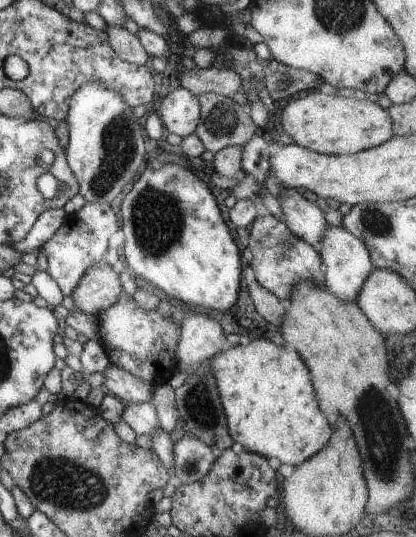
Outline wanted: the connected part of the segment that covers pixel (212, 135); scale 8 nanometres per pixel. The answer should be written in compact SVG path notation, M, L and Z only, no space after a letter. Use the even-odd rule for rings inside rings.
M203 93L198 96L201 120L196 128L197 136L209 152L216 153L222 148L244 146L260 129L250 116L246 105L239 105L231 97Z

